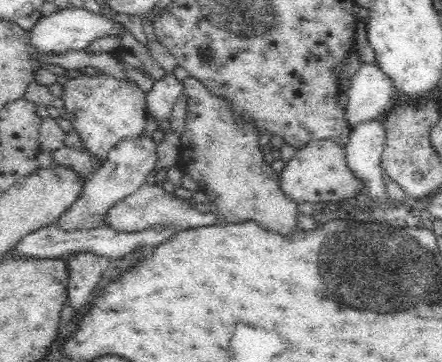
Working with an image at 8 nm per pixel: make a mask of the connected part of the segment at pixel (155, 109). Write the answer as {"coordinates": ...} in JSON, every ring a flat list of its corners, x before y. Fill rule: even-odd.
{"coordinates":[[166,74,164,78,155,79,153,87,147,92,147,114,156,118,158,125,163,120,170,121,173,105,182,93,182,80,178,80,174,74]]}

